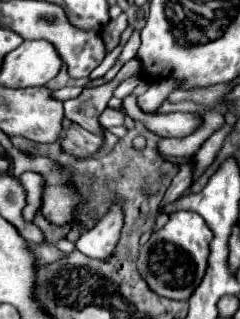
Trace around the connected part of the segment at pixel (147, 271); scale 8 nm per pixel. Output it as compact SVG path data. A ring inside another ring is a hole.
M180 210L176 214L170 214L166 226L152 232L150 240L140 246L136 258L138 272L154 294L170 300L188 300L206 274L212 238L214 234L200 214L192 210Z

